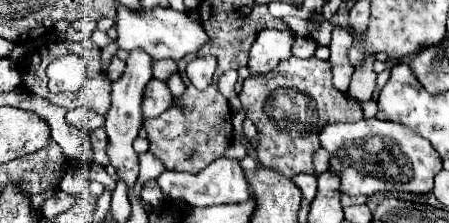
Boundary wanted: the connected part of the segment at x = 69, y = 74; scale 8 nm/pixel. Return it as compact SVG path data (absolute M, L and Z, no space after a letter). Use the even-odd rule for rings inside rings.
M68 54L62 58L56 58L50 66L48 66L48 90L50 92L72 92L84 86L84 78L86 78L86 62L80 56ZM74 84L74 88L70 86Z

